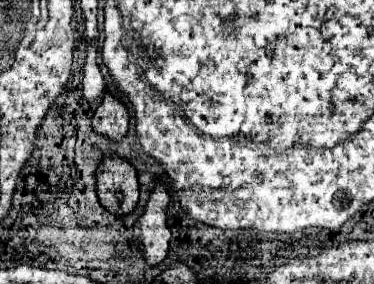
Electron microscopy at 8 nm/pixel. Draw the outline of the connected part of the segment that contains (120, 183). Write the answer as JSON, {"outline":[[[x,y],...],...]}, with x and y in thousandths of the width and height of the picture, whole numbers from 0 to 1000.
{"outline":[[[278,549],[257,599],[262,697],[310,761],[358,739],[369,711],[369,606],[326,549]]]}

